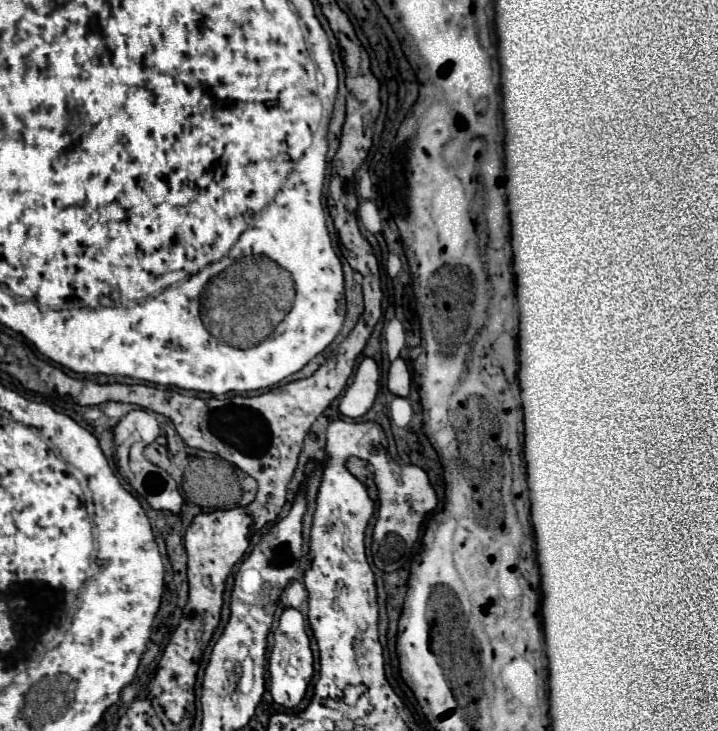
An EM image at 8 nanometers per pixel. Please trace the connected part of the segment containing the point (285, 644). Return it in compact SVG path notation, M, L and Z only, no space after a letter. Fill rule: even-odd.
M286 609L280 617L280 625L274 631L274 647L268 661L268 673L270 673L270 693L274 701L286 709L296 707L302 697L306 695L308 683L314 675L314 659L310 651L310 639L304 629L304 619L296 609Z

